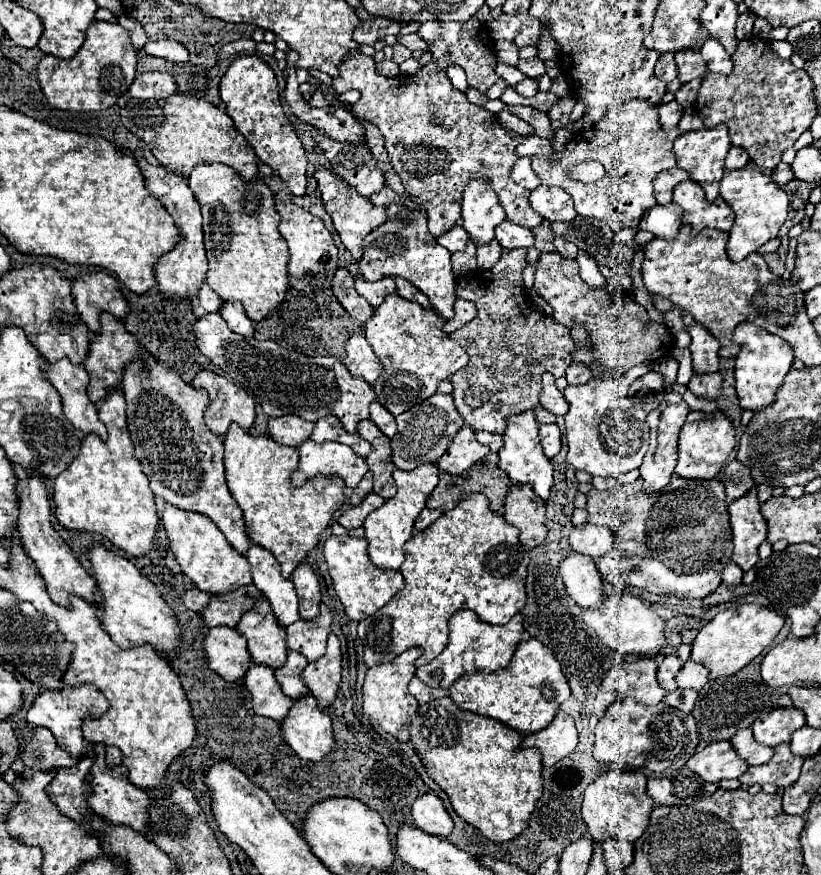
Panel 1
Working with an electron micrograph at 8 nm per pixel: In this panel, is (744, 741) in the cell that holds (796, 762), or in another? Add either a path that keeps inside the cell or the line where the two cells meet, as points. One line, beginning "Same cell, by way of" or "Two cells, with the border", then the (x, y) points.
Two cells, with the border (749, 766), (760, 766), (764, 763), (768, 763), (768, 761), (770, 761), (770, 759), (774, 756), (774, 748)

